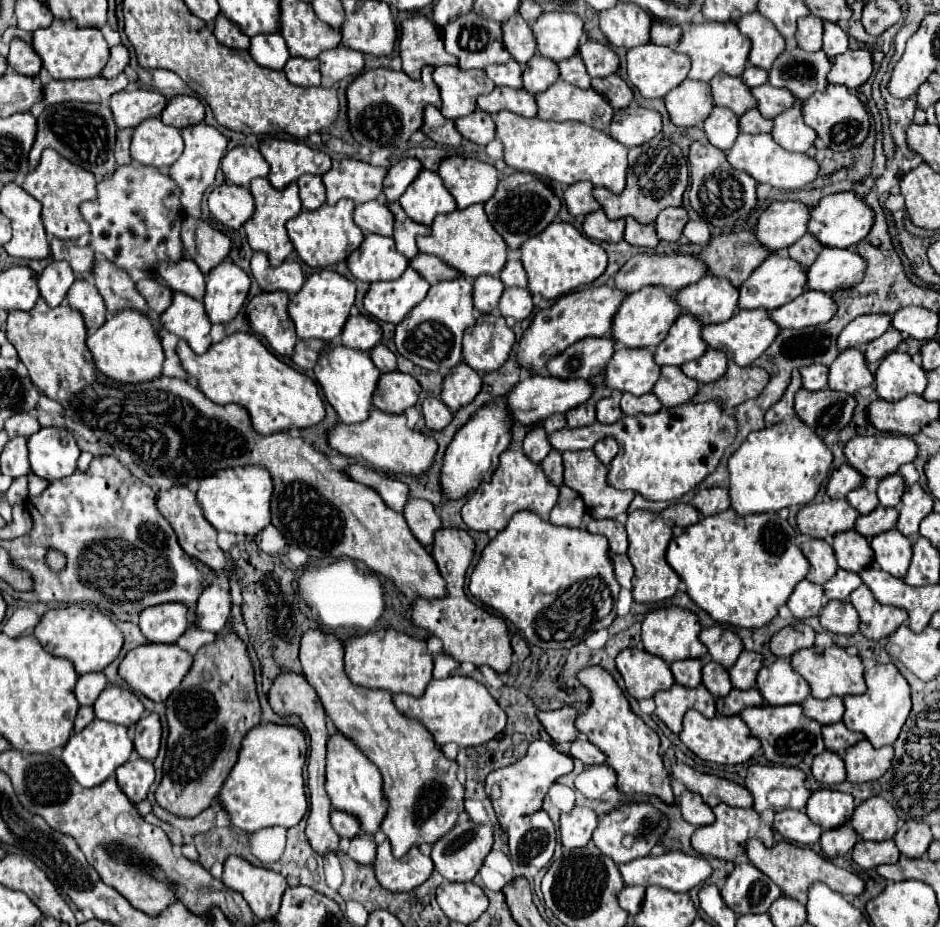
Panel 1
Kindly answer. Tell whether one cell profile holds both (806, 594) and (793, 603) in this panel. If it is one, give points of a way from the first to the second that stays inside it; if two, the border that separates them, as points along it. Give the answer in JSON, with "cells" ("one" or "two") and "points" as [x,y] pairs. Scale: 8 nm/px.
{"cells":"one","points":[[798,596]]}

